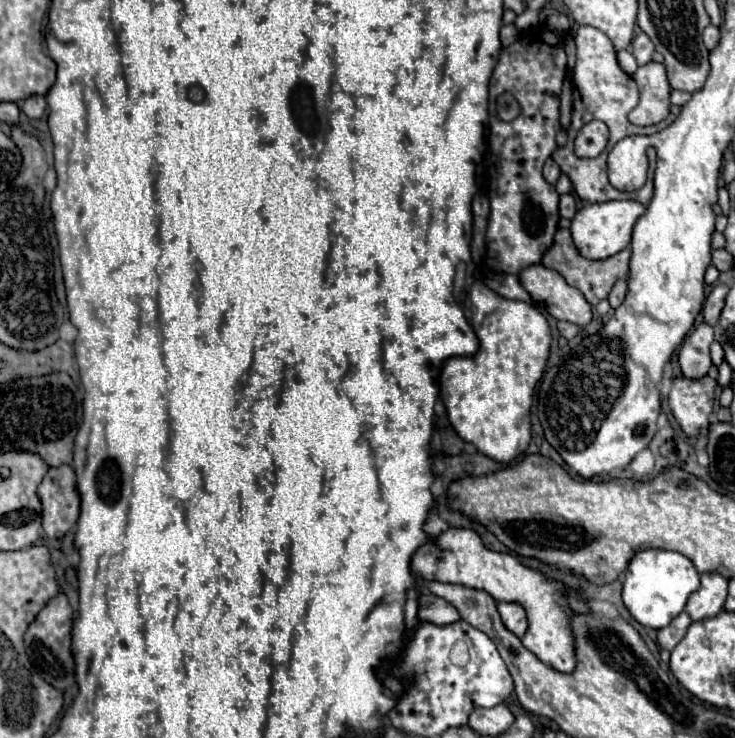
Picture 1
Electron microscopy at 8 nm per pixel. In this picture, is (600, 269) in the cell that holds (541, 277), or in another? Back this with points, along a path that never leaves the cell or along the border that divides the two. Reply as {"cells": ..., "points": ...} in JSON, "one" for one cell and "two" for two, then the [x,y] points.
{"cells":"two","points":[[541,261],[543,266],[557,270],[565,278],[567,284],[580,290],[594,309]]}

